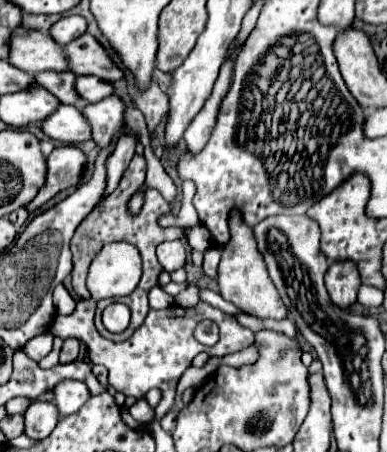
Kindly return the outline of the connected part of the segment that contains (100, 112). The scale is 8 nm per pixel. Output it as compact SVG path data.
M115 95L105 97L99 103L85 105L81 109L87 123L91 123L91 139L99 147L107 147L111 143L113 135L119 131L123 123L123 111L125 111L125 105Z

